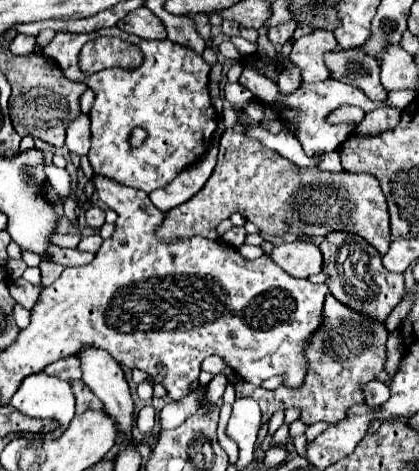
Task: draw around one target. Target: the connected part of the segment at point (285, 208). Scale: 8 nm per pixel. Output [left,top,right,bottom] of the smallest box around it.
[155,118,389,254]

